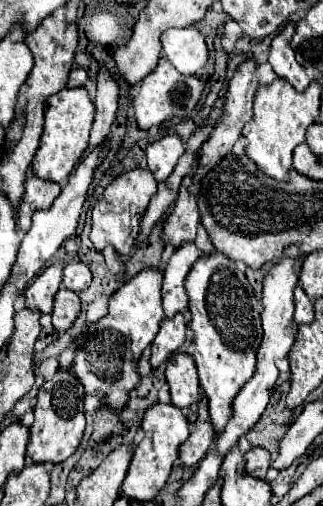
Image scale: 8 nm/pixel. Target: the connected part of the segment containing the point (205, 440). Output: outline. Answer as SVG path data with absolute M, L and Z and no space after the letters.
M202 394L200 406L198 406L198 418L194 422L194 428L190 432L190 436L186 438L186 442L180 446L180 460L186 466L194 466L198 464L204 454L208 452L210 444L214 442L214 428L212 428L212 420L208 414L208 400Z

